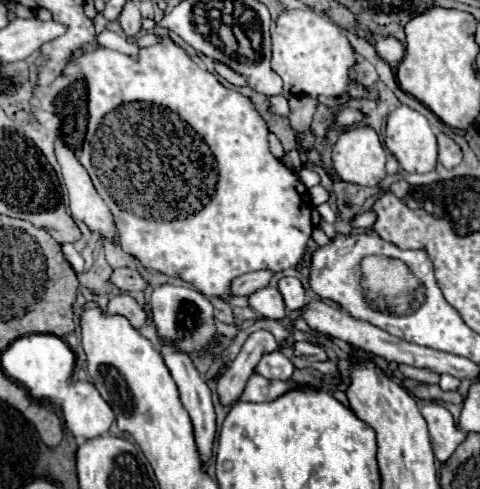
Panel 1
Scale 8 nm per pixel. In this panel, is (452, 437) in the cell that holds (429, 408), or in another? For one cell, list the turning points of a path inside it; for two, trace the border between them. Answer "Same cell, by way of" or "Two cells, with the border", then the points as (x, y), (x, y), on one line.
Same cell, by way of (443, 419)

